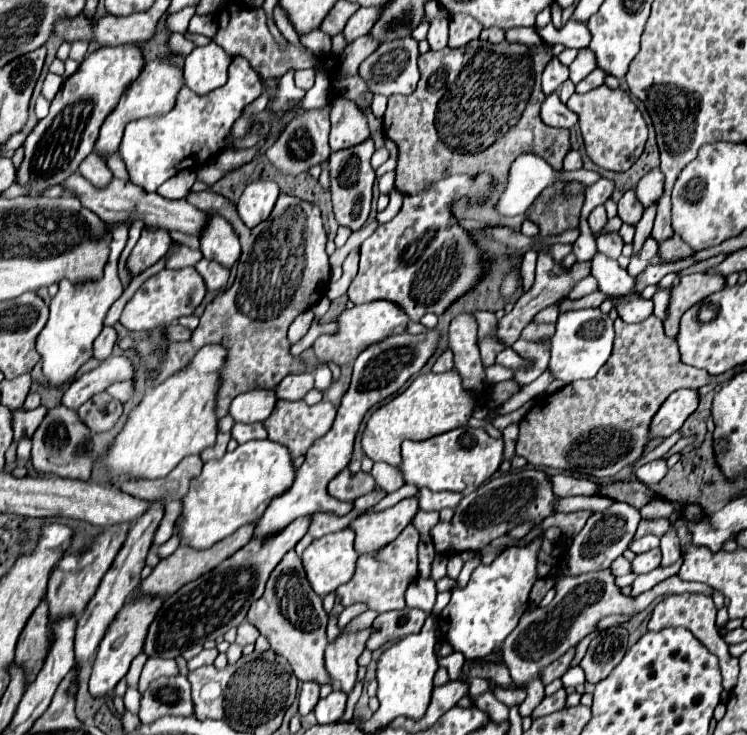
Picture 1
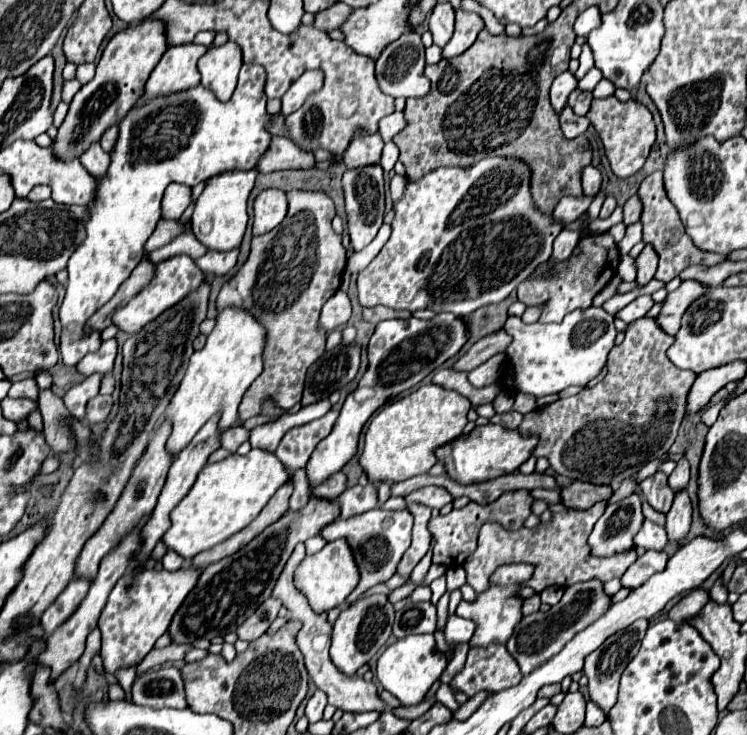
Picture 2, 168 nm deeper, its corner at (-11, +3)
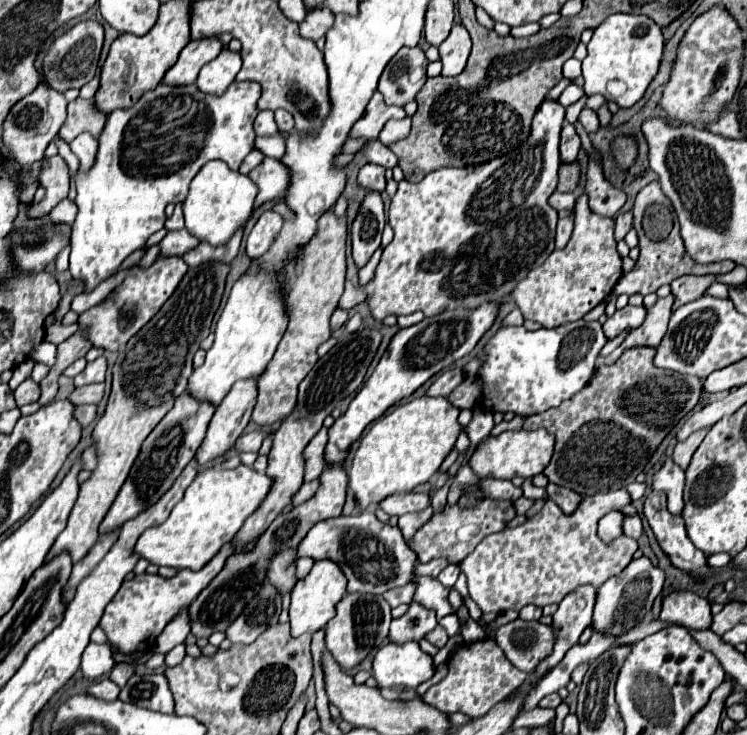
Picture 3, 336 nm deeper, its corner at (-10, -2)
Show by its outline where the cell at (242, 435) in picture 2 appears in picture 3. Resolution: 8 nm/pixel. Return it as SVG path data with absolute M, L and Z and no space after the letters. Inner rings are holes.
M260 430L242 434L238 438L238 442L236 442L236 450L238 452L258 452L262 442L264 442L264 438L266 438L266 432L260 432Z

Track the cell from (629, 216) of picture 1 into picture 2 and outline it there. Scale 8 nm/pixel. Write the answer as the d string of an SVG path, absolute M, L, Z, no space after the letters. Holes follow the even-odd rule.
M639 195L629 197L627 203L623 205L623 223L625 223L625 225L637 223L637 221L641 219L641 213L643 213L643 203L641 203Z

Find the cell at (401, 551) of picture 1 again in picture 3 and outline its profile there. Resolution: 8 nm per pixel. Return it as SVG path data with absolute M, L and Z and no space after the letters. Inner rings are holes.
M484 498L480 504L476 504L472 508L462 508L458 504L454 504L454 506L446 504L442 510L434 512L434 516L432 516L432 508L424 508L422 512L414 512L414 514L404 514L398 522L398 528L402 530L404 536L412 536L412 532L416 532L408 540L408 546L410 546L410 550L414 550L418 554L418 560L422 564L426 564L434 558L440 558L440 556L448 558L450 564L460 564L480 544L480 540L484 536L504 530L506 522L512 520L514 516L516 516L516 512L514 512L512 502Z

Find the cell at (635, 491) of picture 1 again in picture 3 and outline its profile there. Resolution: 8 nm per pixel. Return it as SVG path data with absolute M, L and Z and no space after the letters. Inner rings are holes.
M548 484L548 486L546 486L546 494L548 494L548 498L554 500L554 502L562 508L562 512L566 512L566 514L574 512L576 506L578 506L580 500L582 500L576 492L572 492L572 490L568 490L568 488L560 488L560 486L556 486L556 484Z

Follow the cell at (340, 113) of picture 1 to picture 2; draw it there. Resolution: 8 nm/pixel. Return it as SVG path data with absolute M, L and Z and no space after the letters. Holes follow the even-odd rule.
M359 129L351 139L347 151L343 153L343 163L347 169L379 163L383 149L383 139L379 133L367 133Z

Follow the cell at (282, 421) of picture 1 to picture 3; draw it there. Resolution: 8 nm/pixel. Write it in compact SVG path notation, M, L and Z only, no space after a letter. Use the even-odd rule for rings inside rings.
M322 428L314 436L314 440L306 446L306 450L304 450L304 458L306 458L306 476L304 476L304 482L316 480L322 474L322 470L324 470L324 448L326 448L326 442L328 442L326 428Z

